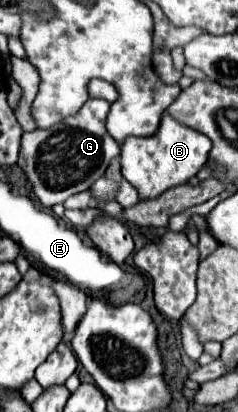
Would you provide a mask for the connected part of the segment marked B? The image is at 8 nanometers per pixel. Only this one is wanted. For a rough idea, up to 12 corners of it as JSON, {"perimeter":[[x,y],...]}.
{"perimeter":[[165,112],[155,136],[121,144],[139,200],[187,184],[211,140]]}

